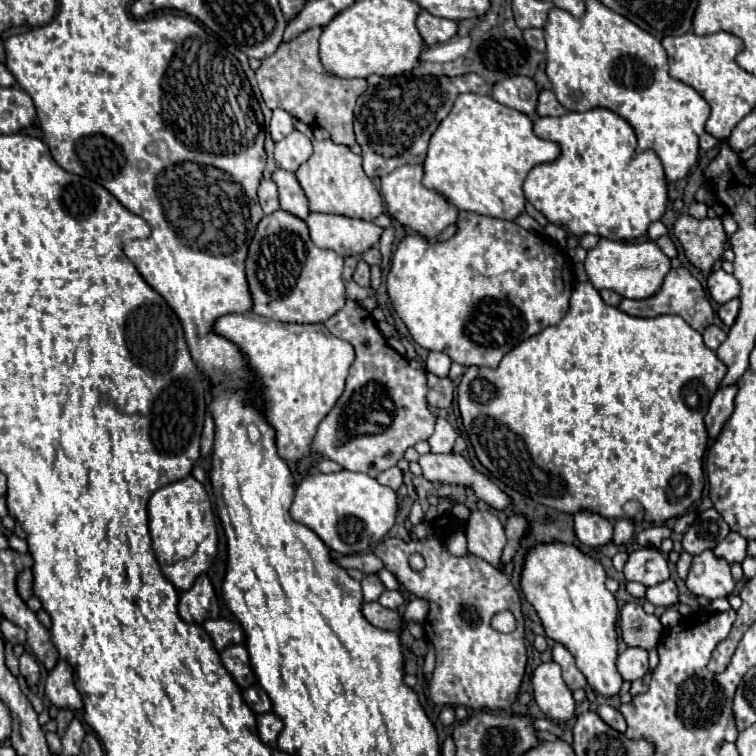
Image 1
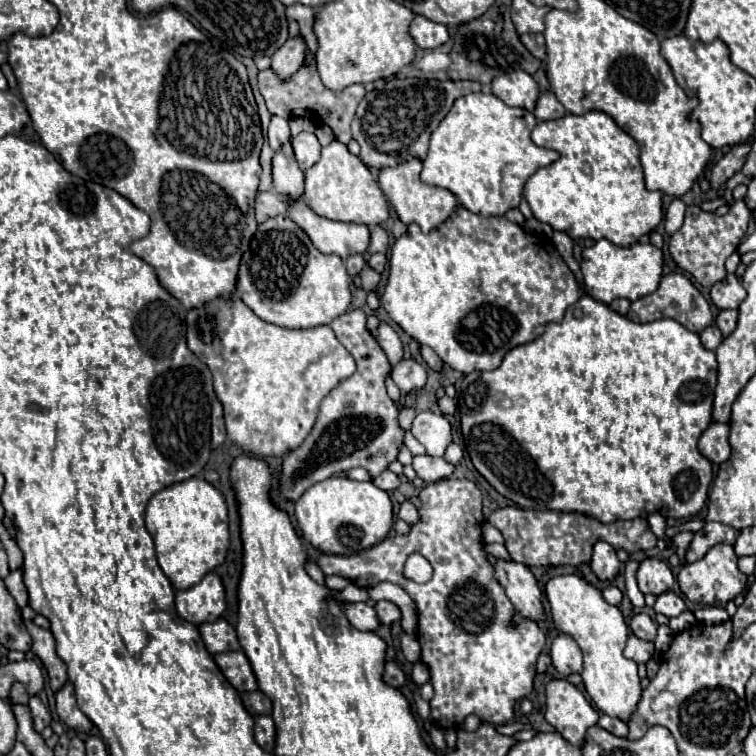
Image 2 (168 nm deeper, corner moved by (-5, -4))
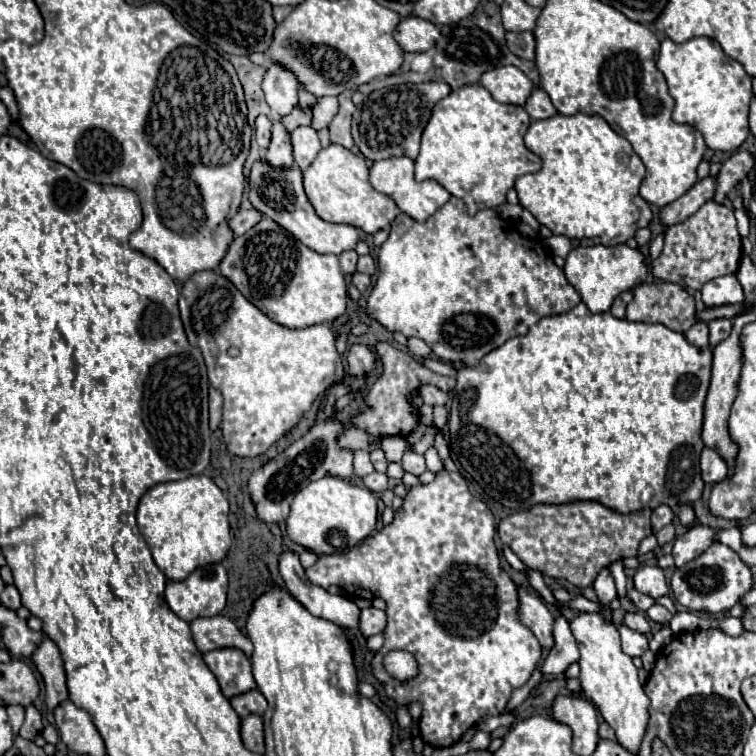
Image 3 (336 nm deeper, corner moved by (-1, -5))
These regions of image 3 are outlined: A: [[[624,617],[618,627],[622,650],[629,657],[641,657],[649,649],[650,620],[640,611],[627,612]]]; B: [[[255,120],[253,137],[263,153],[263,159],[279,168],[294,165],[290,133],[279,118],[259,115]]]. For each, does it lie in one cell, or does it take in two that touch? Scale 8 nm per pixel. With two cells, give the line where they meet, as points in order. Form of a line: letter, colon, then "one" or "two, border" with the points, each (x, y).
A: two, border (623, 624), (636, 631), (648, 635)
B: two, border (272, 118), (270, 141), (262, 152)

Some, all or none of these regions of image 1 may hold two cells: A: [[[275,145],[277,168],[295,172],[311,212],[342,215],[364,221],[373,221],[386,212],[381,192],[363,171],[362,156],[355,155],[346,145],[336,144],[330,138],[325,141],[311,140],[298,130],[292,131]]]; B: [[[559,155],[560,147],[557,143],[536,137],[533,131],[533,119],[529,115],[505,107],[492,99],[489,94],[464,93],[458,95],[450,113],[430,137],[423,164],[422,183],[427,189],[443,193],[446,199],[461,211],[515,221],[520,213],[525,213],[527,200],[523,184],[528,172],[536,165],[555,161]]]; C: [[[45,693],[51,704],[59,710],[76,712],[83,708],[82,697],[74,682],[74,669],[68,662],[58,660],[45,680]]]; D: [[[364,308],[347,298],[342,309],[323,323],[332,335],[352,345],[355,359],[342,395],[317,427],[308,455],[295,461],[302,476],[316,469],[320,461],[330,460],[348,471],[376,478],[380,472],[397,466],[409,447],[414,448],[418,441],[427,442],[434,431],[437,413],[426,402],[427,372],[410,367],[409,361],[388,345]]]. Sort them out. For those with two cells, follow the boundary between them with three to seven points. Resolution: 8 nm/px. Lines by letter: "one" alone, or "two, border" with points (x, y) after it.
A: two, border (313, 140), (311, 154), (294, 171)
B: one
C: one
D: one

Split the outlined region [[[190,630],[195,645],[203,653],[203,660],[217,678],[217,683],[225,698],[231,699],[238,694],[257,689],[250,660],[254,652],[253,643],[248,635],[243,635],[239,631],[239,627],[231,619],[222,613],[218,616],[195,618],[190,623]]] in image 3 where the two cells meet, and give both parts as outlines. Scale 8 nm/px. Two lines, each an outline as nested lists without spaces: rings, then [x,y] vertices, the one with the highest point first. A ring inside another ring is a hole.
[[[222,613],[195,618],[190,623],[190,630],[195,645],[203,654],[218,648],[239,648],[247,657],[251,657],[254,652],[248,635],[243,635],[239,627]]]
[[[218,648],[203,654],[225,698],[231,699],[257,689],[250,657],[239,648]]]

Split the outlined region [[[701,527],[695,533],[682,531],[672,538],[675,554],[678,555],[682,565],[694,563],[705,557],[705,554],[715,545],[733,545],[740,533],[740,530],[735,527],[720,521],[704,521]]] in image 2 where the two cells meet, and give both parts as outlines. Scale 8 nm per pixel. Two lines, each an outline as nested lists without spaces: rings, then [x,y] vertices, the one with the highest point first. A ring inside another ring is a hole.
[[[704,521],[701,523],[701,527],[694,533],[691,545],[686,551],[687,564],[705,557],[705,554],[715,545],[733,545],[740,533],[740,530],[735,527],[720,523],[720,521]]]
[[[682,531],[675,535],[672,538],[671,543],[675,546],[675,554],[678,555],[679,559],[681,560],[682,565],[687,564],[686,554],[689,545],[691,545],[691,541],[693,540],[694,533],[690,531]]]

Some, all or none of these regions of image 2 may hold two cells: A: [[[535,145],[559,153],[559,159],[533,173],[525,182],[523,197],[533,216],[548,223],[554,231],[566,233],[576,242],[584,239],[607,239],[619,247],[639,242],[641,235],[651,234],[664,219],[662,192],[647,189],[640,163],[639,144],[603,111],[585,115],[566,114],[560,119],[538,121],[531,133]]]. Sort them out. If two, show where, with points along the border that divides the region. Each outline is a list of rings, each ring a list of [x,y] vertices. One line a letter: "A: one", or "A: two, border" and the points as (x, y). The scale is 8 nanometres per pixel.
A: one

